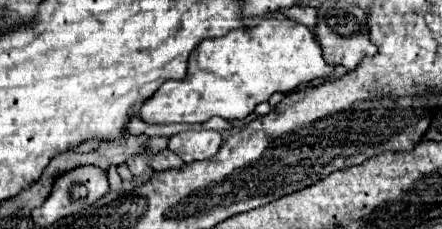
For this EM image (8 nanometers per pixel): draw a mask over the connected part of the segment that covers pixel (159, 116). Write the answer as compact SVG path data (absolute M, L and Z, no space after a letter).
M282 16L264 18L250 32L234 30L220 38L202 40L190 54L186 78L164 82L164 86L158 88L156 94L142 104L142 108L138 110L138 116L146 124L178 124L178 122L180 124L204 124L212 116L220 116L224 120L244 120L248 114L254 112L254 108L260 102L268 102L268 98L274 92L288 94L288 92L296 90L300 84L326 77L333 70L334 67L328 66L322 60L320 44L316 42L310 28L296 24L294 20L288 20Z

